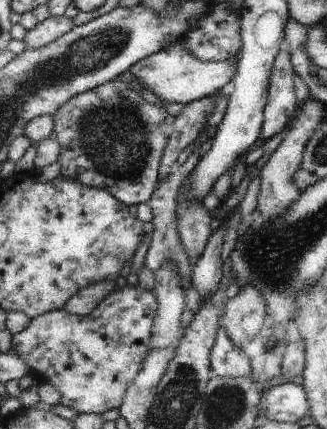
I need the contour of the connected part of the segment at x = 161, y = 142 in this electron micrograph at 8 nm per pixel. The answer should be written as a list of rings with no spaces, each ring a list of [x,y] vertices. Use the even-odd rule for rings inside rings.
[[[115,79],[95,90],[73,97],[52,117],[55,121],[57,141],[61,147],[61,174],[91,188],[108,190],[124,205],[134,209],[141,203],[148,203],[161,181],[159,172],[168,138],[161,125],[167,119],[164,105],[151,98],[134,81]]]

